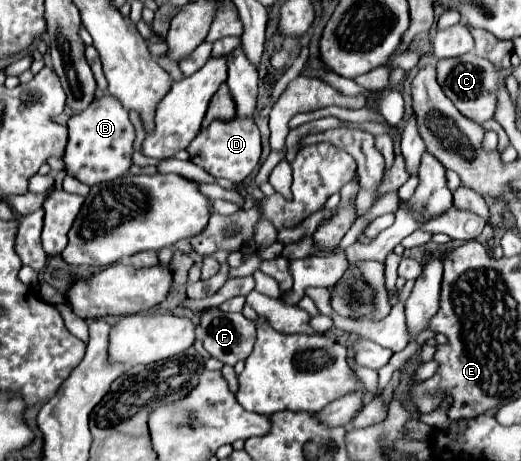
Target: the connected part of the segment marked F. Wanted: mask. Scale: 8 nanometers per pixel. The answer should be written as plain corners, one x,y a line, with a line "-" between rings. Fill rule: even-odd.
209,308
199,314
197,336
213,358
231,366
249,356
257,338
253,320
245,318
241,312
221,314
217,308

